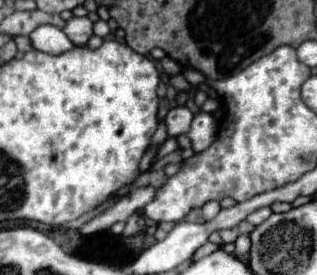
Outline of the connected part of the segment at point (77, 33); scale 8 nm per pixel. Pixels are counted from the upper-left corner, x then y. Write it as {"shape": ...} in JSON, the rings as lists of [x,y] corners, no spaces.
{"shape":[[[85,16],[85,18],[71,18],[65,22],[65,34],[75,42],[75,44],[85,44],[91,36],[93,36],[93,22]]]}

